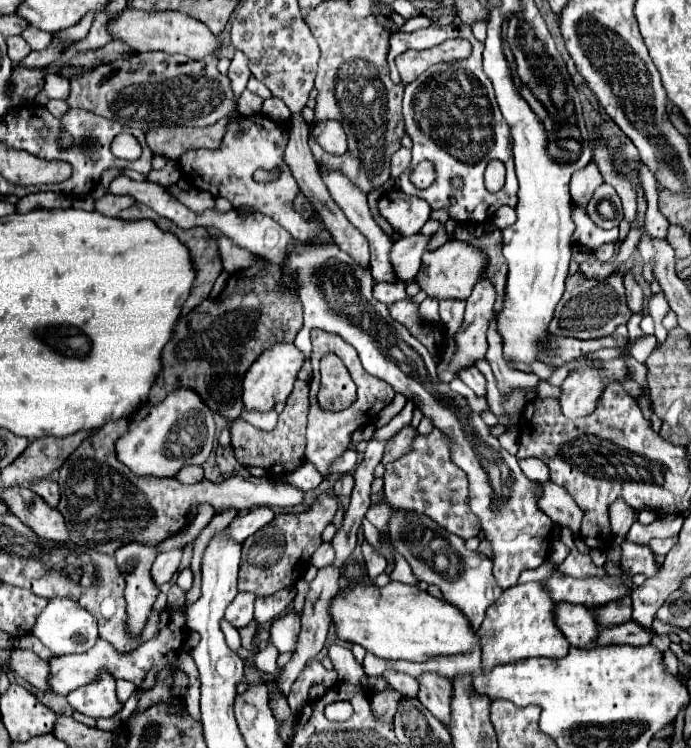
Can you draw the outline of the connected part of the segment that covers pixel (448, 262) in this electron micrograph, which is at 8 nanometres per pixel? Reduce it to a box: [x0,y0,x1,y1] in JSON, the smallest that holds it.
[414,241,486,299]

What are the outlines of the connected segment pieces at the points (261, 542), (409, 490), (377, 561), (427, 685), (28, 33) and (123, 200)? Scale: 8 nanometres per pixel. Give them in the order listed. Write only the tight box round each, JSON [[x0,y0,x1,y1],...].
[[238,493,338,597],[384,429,480,539],[360,539,388,581],[418,673,452,725],[22,27,52,51],[96,195,136,217]]

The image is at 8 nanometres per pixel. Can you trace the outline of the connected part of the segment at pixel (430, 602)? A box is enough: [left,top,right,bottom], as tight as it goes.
[330,583,480,661]

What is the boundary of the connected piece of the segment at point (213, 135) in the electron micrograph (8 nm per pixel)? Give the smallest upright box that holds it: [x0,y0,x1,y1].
[146,113,236,161]

